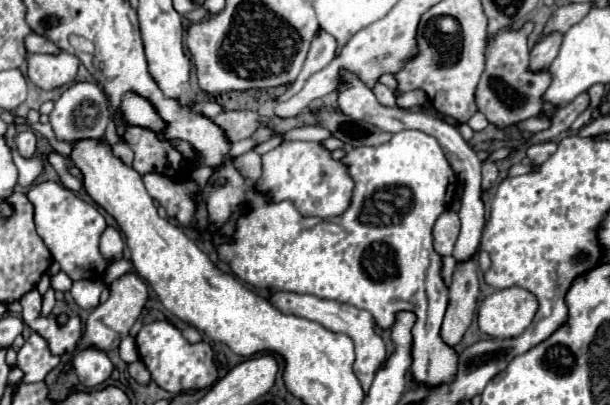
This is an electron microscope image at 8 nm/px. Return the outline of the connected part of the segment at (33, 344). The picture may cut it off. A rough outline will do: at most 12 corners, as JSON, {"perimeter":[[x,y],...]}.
{"perimeter":[[32,333],[18,351],[24,383],[44,381],[60,365],[46,341]]}

